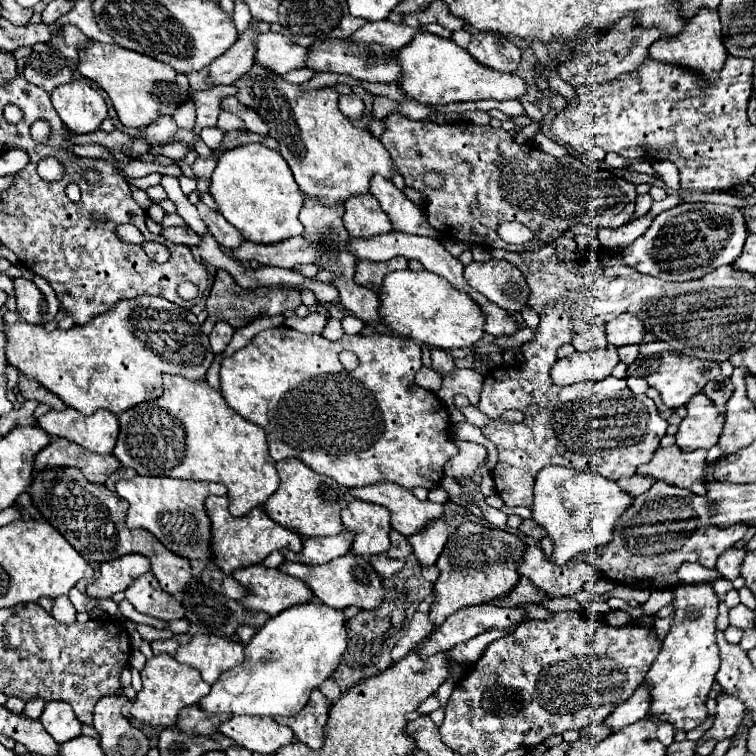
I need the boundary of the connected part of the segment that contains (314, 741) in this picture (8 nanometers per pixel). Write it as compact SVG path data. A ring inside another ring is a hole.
M312 690L308 704L296 716L274 716L278 724L290 726L298 742L318 750L324 742L324 724L328 720L328 704L320 690Z

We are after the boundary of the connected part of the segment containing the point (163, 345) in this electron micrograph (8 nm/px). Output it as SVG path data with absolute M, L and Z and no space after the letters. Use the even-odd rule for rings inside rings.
M138 296L136 300L122 300L120 304L116 304L116 308L112 308L112 312L96 316L92 324L74 326L70 330L46 332L40 324L28 324L26 320L20 320L16 312L6 312L2 318L6 336L6 360L20 372L44 384L68 406L88 416L100 408L120 416L132 406L160 398L162 374L178 374L188 380L204 380L210 362L214 362L214 354L210 360L208 336L202 334L196 316L190 310L184 310L158 296Z

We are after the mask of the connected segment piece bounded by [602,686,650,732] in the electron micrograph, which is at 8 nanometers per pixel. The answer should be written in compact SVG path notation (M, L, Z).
M638 686L638 690L634 692L634 696L630 700L626 700L624 704L620 704L602 724L612 730L612 732L618 732L630 724L636 724L640 722L642 718L646 718L648 714L648 708L650 708L650 696L648 696L648 690L644 686Z

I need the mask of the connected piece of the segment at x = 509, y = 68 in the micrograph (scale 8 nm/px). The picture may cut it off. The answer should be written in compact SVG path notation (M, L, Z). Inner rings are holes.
M494 32L474 34L466 50L482 66L498 72L516 72L520 64L520 48Z

